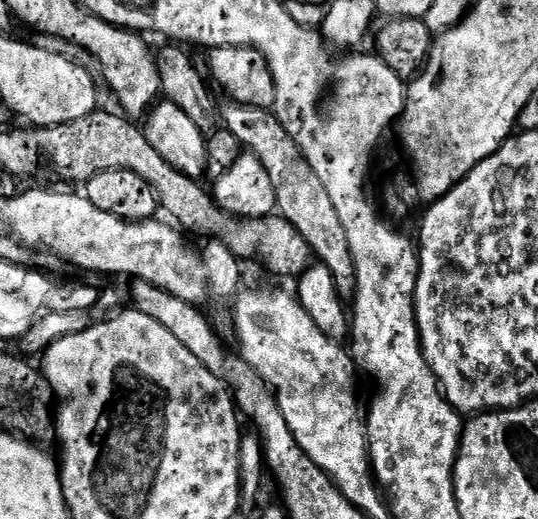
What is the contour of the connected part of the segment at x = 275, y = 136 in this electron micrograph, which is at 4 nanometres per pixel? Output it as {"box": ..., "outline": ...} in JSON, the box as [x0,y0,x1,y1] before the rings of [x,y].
{"box":[220,101,358,300],"outline":[[[227,101],[225,105],[226,107],[223,105],[220,110],[221,125],[228,132],[232,132],[236,140],[240,140],[242,147],[257,156],[260,164],[264,164],[272,180],[277,213],[304,236],[311,246],[313,257],[321,265],[326,266],[328,272],[332,272],[332,281],[336,284],[339,296],[343,300],[353,299],[358,293],[358,285],[356,264],[352,260],[352,247],[348,244],[344,224],[340,221],[336,207],[333,206],[320,176],[316,176],[312,164],[304,160],[304,152],[300,152],[296,140],[292,140],[292,136],[284,132],[284,124],[280,124],[273,109],[265,110],[231,101]]]}

